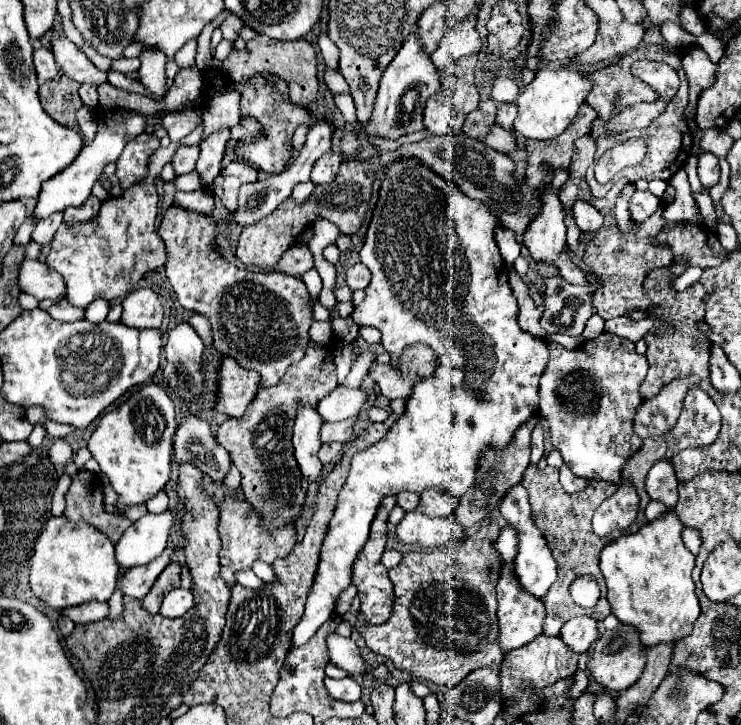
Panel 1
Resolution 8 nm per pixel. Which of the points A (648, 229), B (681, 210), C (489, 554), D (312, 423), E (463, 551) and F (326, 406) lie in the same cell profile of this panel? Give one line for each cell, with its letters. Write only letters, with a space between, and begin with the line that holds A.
A
B
C E
D
F

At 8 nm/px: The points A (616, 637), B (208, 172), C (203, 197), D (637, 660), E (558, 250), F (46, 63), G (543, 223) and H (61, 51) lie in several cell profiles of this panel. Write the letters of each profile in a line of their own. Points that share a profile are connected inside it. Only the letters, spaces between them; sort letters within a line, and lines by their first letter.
A D
B
C
E G
F
H

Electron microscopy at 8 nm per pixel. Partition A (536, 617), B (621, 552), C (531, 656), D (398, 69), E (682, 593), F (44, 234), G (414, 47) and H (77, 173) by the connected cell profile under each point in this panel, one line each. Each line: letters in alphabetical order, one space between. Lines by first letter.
A
B E
C
D G
F
H

